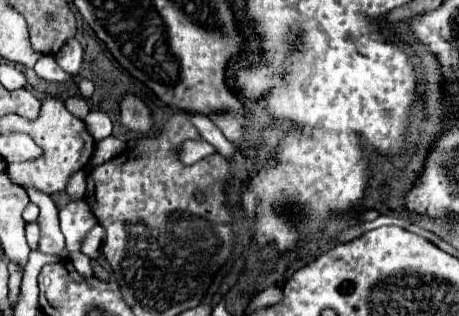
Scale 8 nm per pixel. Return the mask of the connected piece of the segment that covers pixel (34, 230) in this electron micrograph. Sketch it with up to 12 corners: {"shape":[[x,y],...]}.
{"shape":[[37,222],[26,224],[29,247],[38,247],[40,228]]}

